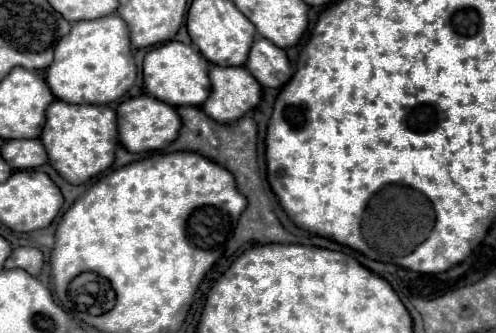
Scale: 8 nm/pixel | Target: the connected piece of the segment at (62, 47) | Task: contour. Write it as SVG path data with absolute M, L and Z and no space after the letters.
M121 16L75 22L71 32L57 42L55 60L47 68L47 84L55 98L69 104L111 104L135 84L137 68L129 52L129 30Z

